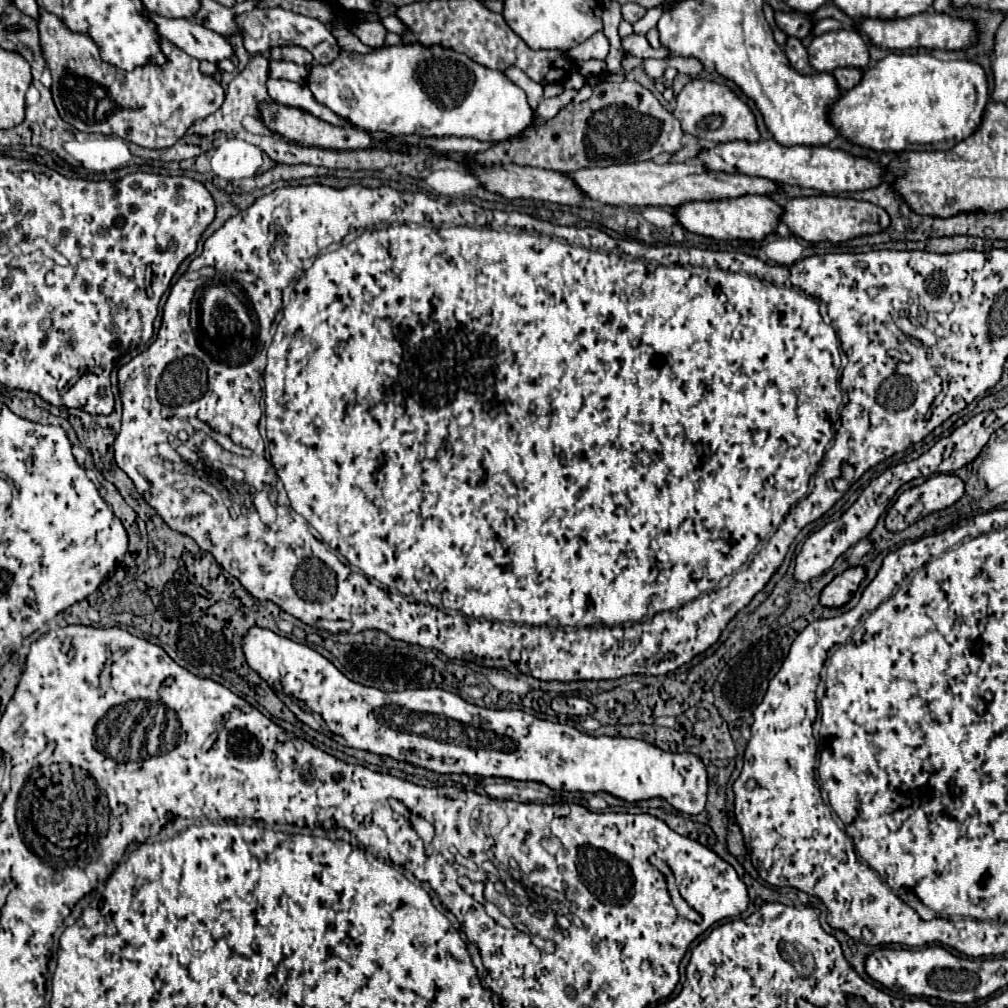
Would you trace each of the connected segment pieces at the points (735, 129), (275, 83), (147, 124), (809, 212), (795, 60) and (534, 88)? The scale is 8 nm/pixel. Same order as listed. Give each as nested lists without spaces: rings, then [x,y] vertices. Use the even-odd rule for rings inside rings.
[[[691,80],[679,92],[675,100],[673,116],[681,122],[683,132],[695,136],[697,140],[705,140],[705,142],[731,142],[731,140],[757,142],[759,140],[759,132],[751,108],[743,100],[739,100],[725,84],[717,84],[709,80]]]
[[[269,78],[267,90],[269,90],[269,96],[275,102],[279,102],[279,104],[285,104],[289,108],[301,108],[303,112],[309,112],[309,114],[317,116],[319,120],[325,120],[329,124],[337,124],[341,128],[353,126],[353,124],[349,124],[349,120],[341,120],[341,116],[333,114],[323,104],[317,104],[317,100],[313,100],[313,94],[309,92],[307,84],[297,84],[297,82],[289,82],[289,80],[273,80],[273,78]]]
[[[41,12],[39,34],[43,56],[53,76],[51,92],[59,116],[81,132],[119,136],[137,146],[159,150],[173,146],[195,120],[207,118],[223,104],[221,84],[215,82],[213,76],[203,76],[199,72],[199,62],[169,40],[161,40],[161,48],[169,60],[165,66],[159,68],[149,64],[133,72],[123,72],[101,60],[99,48],[89,36],[69,32],[65,24],[49,12]],[[91,84],[101,86],[109,94],[113,104],[111,110],[103,114],[95,112],[97,100],[93,98]]]
[[[811,196],[811,198],[789,198],[785,204],[783,222],[789,226],[789,230],[807,240],[807,242],[847,242],[857,236],[877,234],[889,228],[889,214],[863,200],[853,198],[839,198],[839,196]]]
[[[787,38],[785,54],[787,54],[791,66],[793,66],[799,74],[813,74],[813,68],[811,68],[811,64],[807,62],[807,50],[803,48],[801,40],[797,40],[797,38]]]
[[[507,68],[505,70],[505,76],[509,80],[513,80],[513,84],[517,84],[525,94],[527,94],[527,102],[529,106],[535,110],[537,104],[541,104],[543,100],[543,86],[533,82],[529,76],[525,76],[525,72],[521,72],[519,68]]]

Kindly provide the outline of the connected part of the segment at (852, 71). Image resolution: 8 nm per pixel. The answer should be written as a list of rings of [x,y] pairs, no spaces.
[[[835,68],[831,76],[835,78],[839,90],[849,90],[861,80],[861,70],[859,68]]]

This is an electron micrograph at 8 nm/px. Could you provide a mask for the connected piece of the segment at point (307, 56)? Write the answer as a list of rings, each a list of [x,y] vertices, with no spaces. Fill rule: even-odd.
[[[281,46],[279,60],[289,60],[289,62],[295,62],[301,66],[309,66],[313,62],[313,56],[311,56],[311,52],[307,52],[301,46]]]

